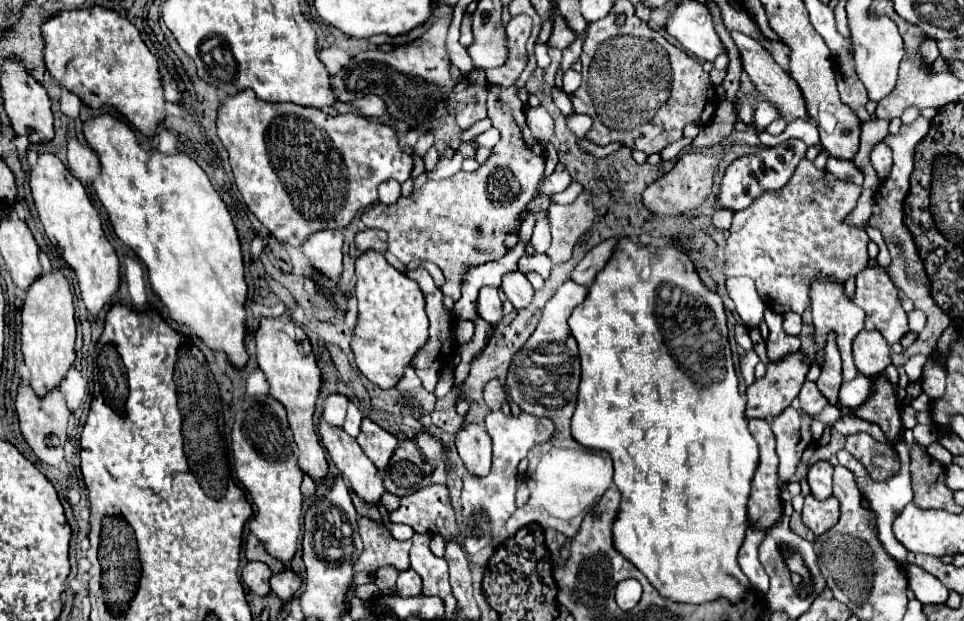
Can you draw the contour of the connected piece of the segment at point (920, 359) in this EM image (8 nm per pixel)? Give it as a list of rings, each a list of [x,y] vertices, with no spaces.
[[[916,354],[916,356],[910,356],[904,364],[904,370],[906,370],[906,376],[910,378],[910,382],[918,380],[922,376],[922,368],[926,364],[928,356],[922,356],[922,354]]]

